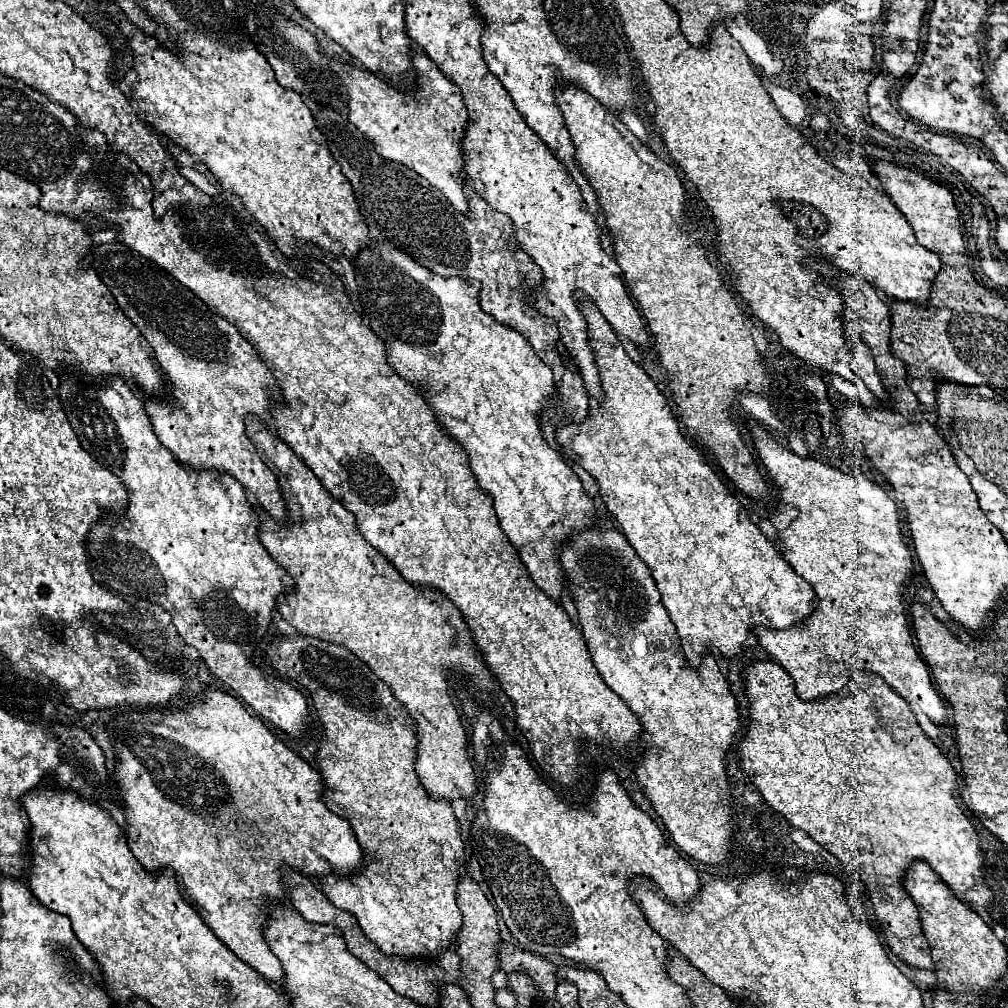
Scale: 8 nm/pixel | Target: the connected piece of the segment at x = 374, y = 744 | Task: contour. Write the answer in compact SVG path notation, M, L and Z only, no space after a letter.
M278 635L268 645L264 661L280 675L294 679L308 689L324 733L314 757L324 781L324 805L350 821L356 841L364 851L364 865L358 873L344 877L344 881L318 877L320 891L338 909L350 911L358 919L364 935L384 949L384 953L412 957L434 957L444 953L462 925L462 913L456 907L454 893L460 881L458 867L464 865L466 859L450 801L430 797L414 771L414 747L418 737L408 711L398 705L388 685L380 681L368 665L338 645L322 643L314 637Z

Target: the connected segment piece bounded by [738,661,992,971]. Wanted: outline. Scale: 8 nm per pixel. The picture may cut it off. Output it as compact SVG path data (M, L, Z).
M776 661L750 663L748 669L744 669L750 725L740 741L740 769L744 769L774 811L782 813L796 829L808 833L826 851L832 851L842 863L846 893L852 893L852 903L864 901L868 905L870 899L876 921L880 921L880 929L892 953L908 965L934 971L930 949L918 921L918 909L902 891L902 875L908 865L922 859L946 885L950 885L950 889L954 889L956 897L966 903L988 905L992 901L992 891L984 885L980 839L970 819L956 805L956 771L920 729L908 703L898 693L892 693L890 685L872 671L866 673L866 669L852 669L852 665L848 665L848 673L844 675L848 681L836 689L836 693L824 693L824 697L814 701L802 701L794 685L790 685L792 677L788 677Z

